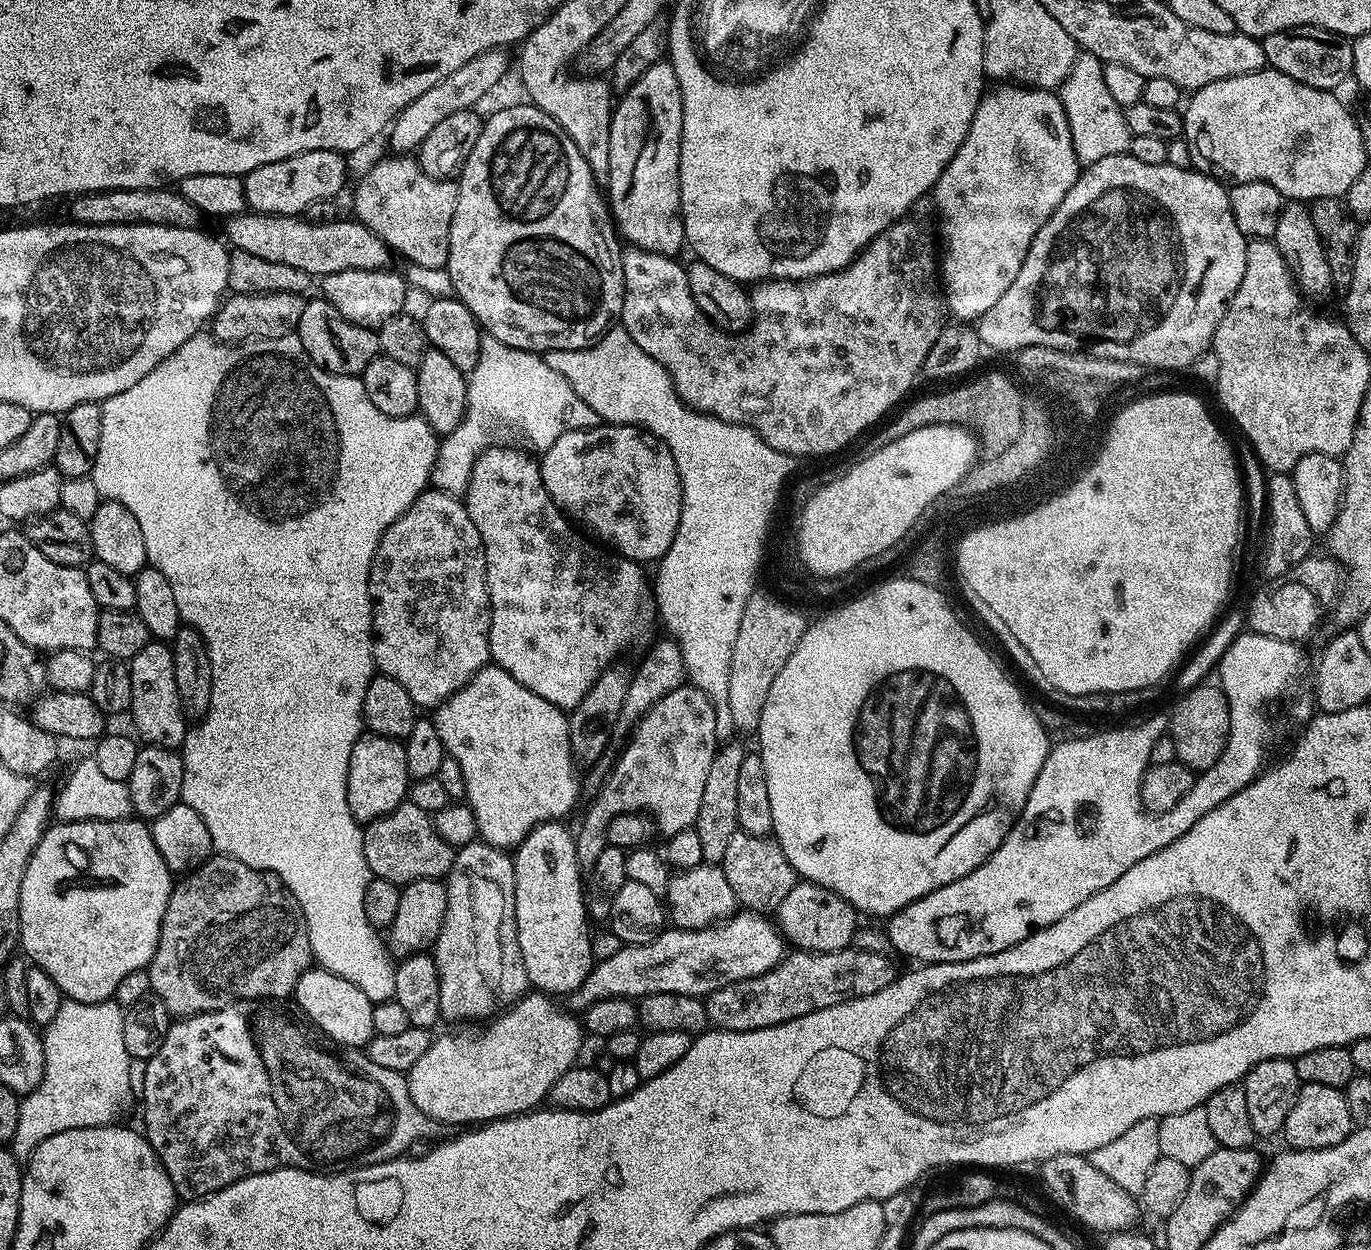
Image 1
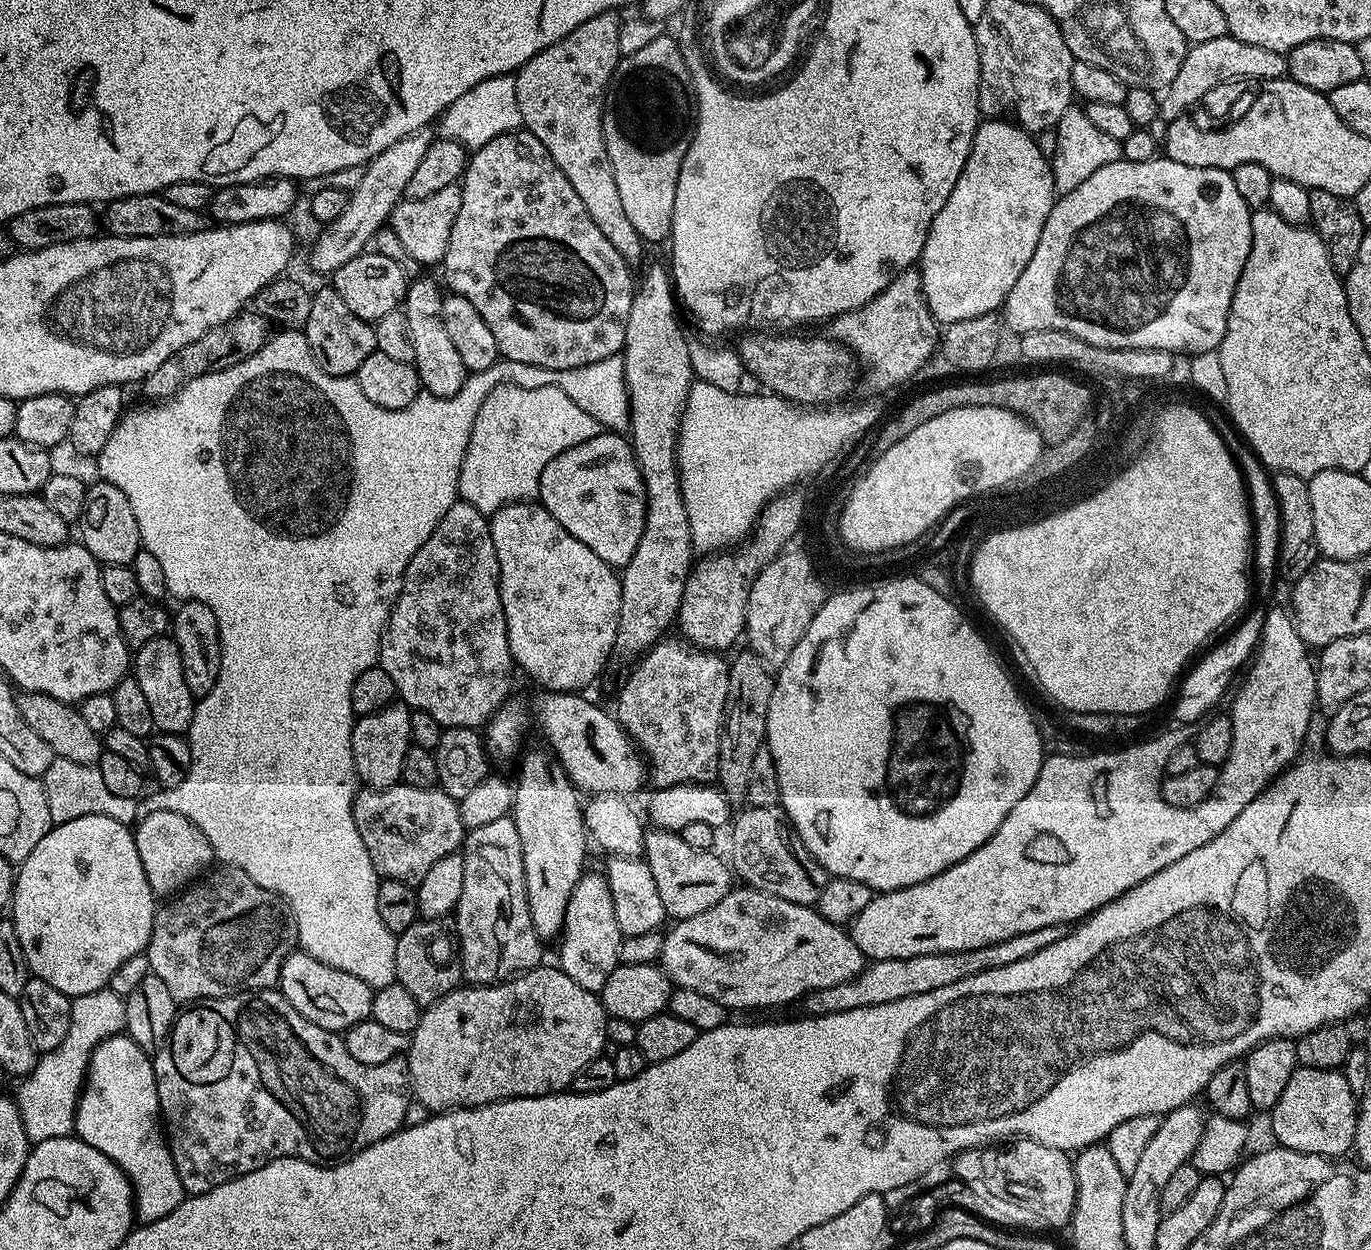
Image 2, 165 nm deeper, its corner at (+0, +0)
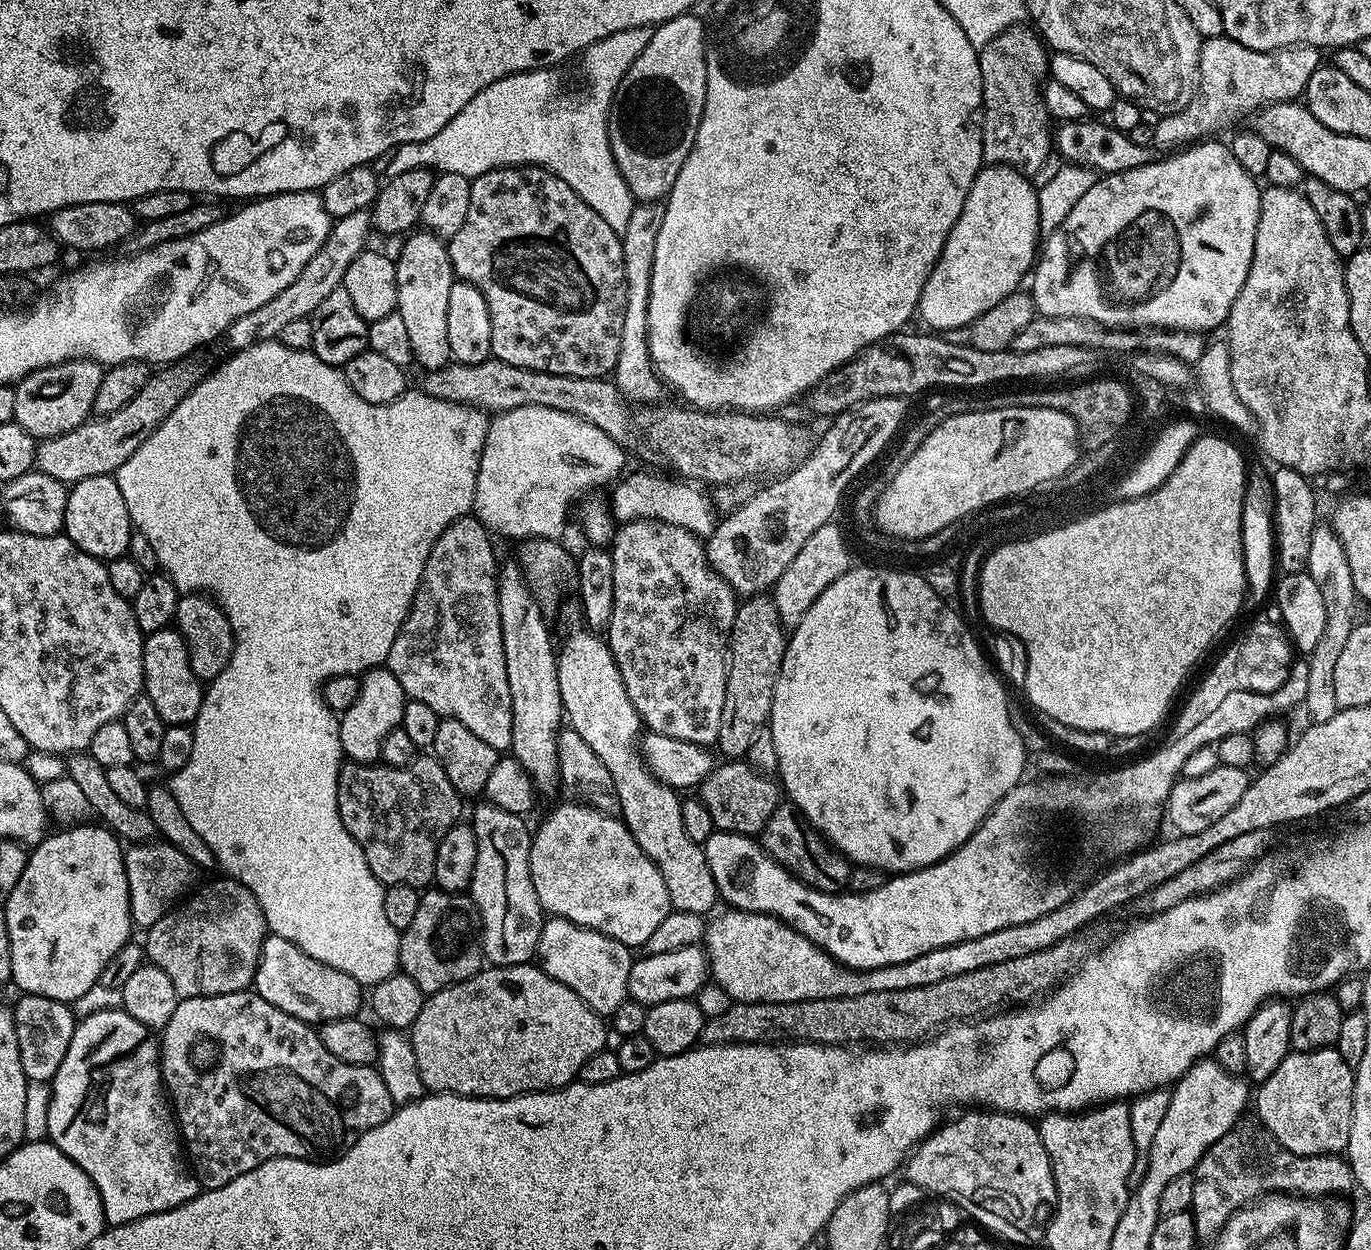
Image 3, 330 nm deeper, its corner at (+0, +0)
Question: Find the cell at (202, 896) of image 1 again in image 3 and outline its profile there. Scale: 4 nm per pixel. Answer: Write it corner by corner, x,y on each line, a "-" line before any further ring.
224,878
208,884
205,888
197,887
183,902
176,905
154,926
146,929
146,938
142,943
147,959
164,971
170,978
174,990
181,1000
198,998
196,966
258,966
264,937
269,935
268,924
264,921
264,912
258,906
254,894
239,880

